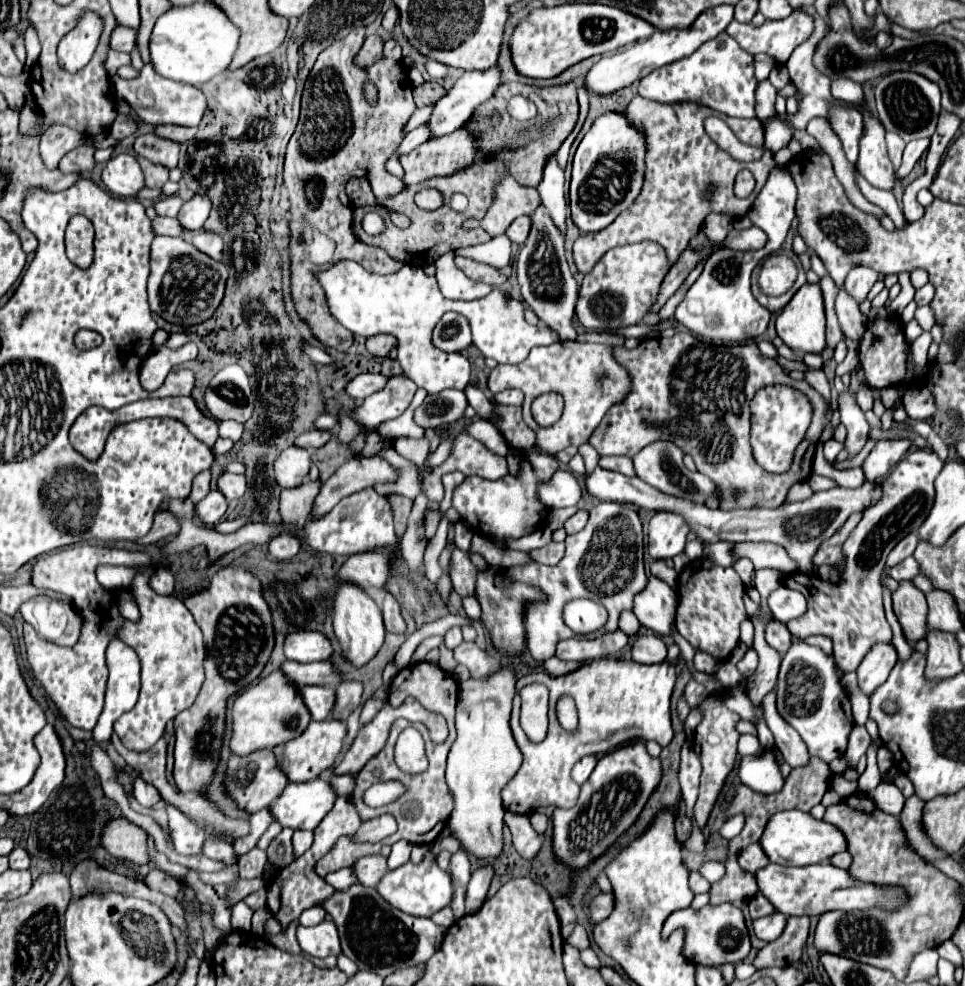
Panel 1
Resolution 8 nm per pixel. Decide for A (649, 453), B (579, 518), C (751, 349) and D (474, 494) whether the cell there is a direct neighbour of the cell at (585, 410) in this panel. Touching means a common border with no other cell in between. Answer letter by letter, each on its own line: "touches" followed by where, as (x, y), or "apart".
A: apart
B: apart
C: touches (618, 401)
D: touches (546, 453)

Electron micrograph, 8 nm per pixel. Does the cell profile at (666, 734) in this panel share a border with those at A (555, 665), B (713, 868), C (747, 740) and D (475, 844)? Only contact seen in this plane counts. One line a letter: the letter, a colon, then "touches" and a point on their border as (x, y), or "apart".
A: touches (561, 674)
B: apart
C: apart
D: touches (515, 743)

